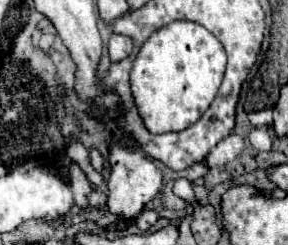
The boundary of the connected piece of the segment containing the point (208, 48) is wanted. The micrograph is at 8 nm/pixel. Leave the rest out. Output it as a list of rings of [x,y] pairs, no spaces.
[[[173,21],[157,29],[139,49],[131,69],[131,93],[145,127],[161,135],[193,125],[215,99],[223,81],[225,63],[223,45],[203,25]]]

